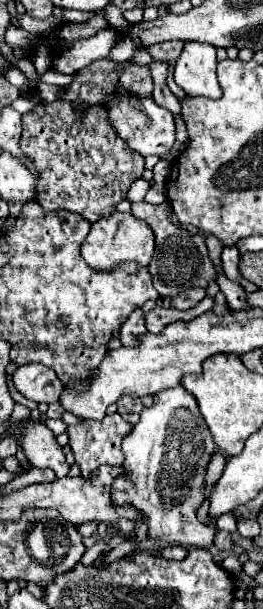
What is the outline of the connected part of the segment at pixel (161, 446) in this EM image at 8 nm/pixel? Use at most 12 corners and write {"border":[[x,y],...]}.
{"border":[[183,387],[155,395],[123,439],[113,503],[151,539],[211,547],[195,515],[217,445]]}

